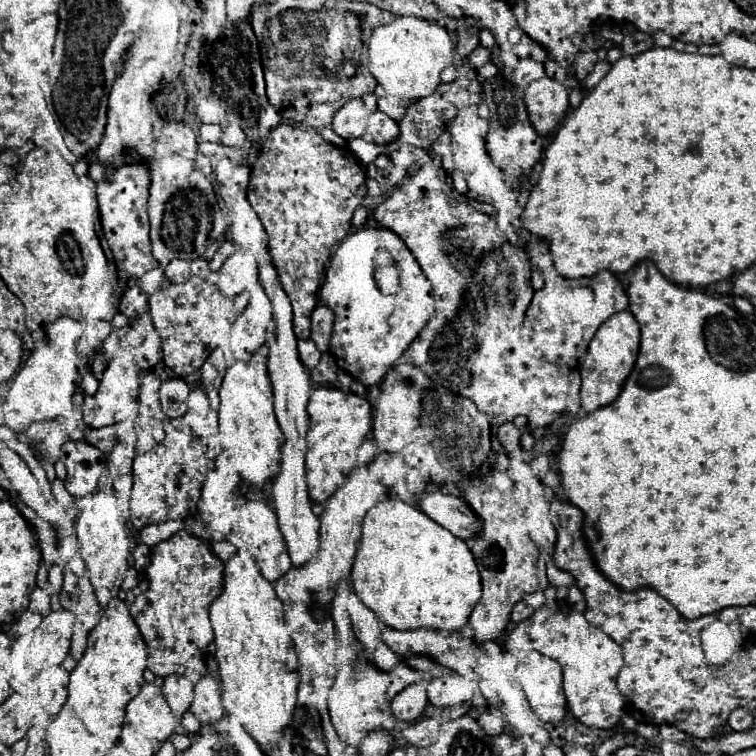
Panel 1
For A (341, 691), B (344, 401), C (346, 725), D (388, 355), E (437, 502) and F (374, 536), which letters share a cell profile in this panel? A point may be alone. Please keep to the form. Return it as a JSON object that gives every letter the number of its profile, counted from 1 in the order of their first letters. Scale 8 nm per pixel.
{"A":1,"B":2,"C":1,"D":3,"E":4,"F":5}

